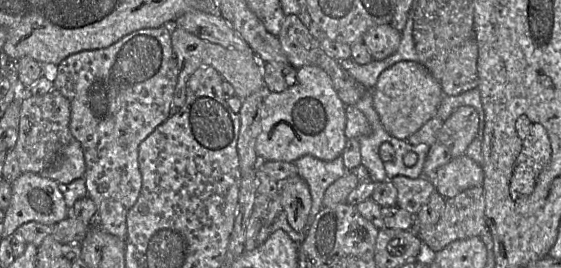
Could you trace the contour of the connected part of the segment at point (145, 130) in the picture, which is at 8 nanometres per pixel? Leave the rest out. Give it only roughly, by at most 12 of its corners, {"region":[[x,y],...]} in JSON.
{"region":[[170,26],[61,61],[96,221],[126,240],[171,115]]}

